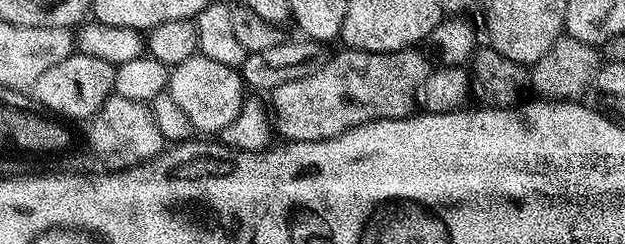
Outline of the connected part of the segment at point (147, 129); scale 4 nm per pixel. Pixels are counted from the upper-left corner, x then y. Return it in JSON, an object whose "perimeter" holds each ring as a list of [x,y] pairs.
{"perimeter":[[[113,94],[101,105],[99,112],[93,115],[91,125],[89,142],[93,145],[94,152],[101,157],[101,162],[105,165],[102,167],[109,172],[130,170],[142,162],[151,162],[167,146],[163,132],[159,132],[159,127],[155,124],[152,109],[146,103],[127,100],[118,94]]]}

